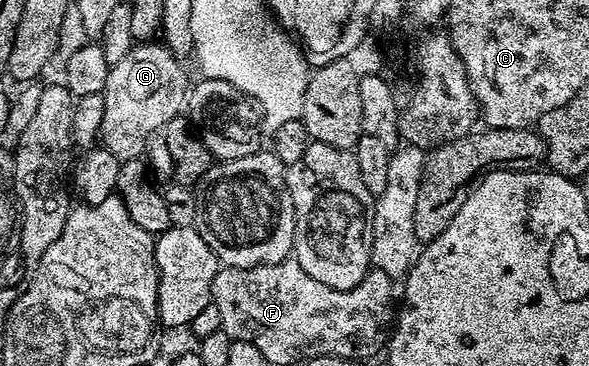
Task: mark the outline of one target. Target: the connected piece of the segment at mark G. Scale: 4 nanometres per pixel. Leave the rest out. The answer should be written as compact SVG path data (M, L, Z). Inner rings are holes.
M136 43L124 58L118 59L108 71L106 87L104 88L104 102L106 109L102 114L102 127L100 128L99 144L110 155L114 155L120 162L129 161L135 157L145 156L148 141L157 136L170 119L181 116L186 105L186 94L190 88L188 73L184 70L185 62L175 57L168 46L163 43Z

